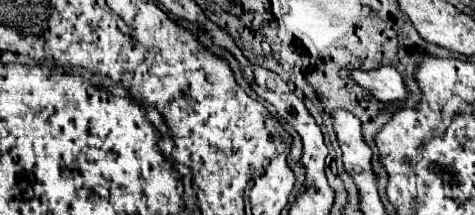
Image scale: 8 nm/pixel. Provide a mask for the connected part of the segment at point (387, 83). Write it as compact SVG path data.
M380 67L376 71L354 71L350 77L368 89L378 101L406 101L410 91L402 75L394 67Z

